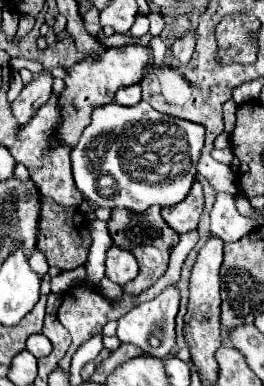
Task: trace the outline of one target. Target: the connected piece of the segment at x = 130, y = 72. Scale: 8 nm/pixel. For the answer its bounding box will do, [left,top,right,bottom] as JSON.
[54,45,148,147]

